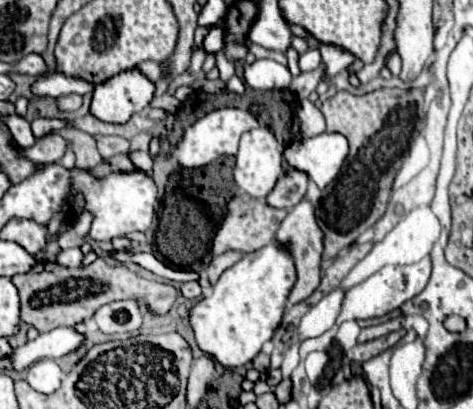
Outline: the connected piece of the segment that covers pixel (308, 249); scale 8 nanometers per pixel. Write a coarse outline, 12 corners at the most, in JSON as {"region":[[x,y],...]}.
{"region":[[302,199],[280,223],[298,279],[288,301],[300,303],[320,285],[324,233],[314,205]]}

